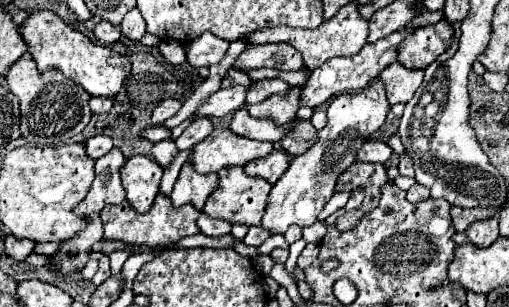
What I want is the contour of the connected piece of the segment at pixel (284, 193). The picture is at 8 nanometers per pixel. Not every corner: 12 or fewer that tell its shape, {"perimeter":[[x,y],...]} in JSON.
{"perimeter":[[380,79],[334,97],[274,183],[262,227],[308,227],[382,127]]}

